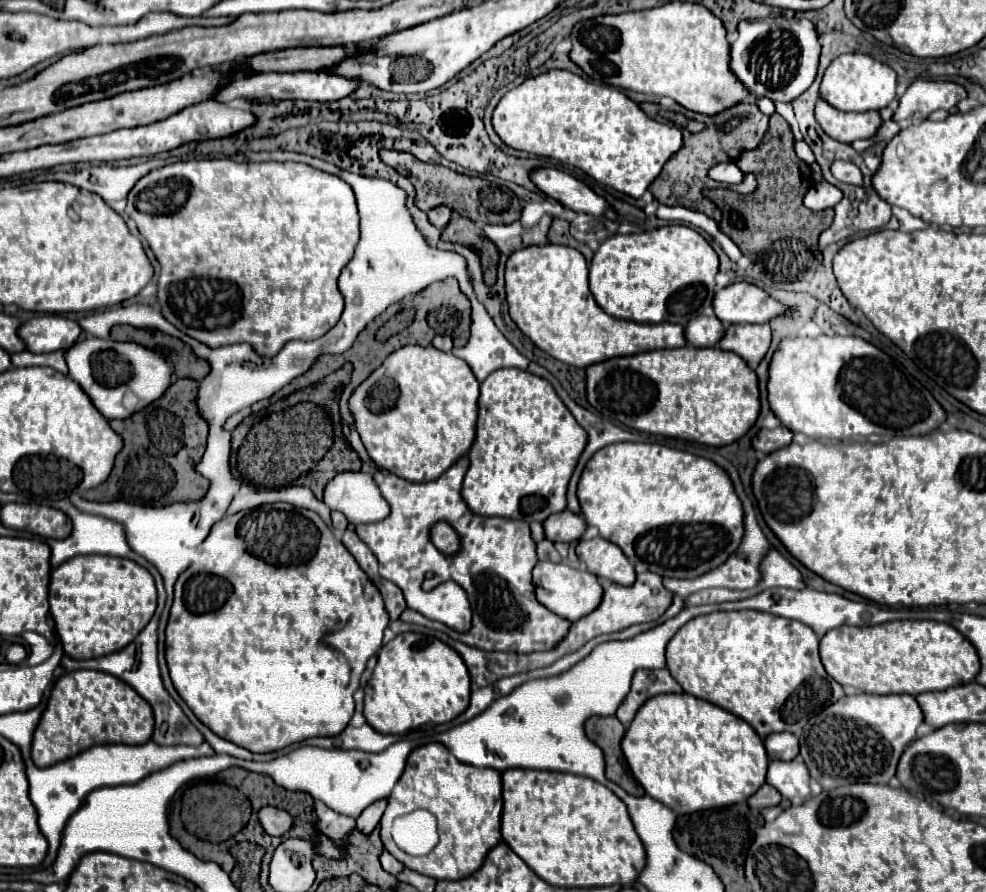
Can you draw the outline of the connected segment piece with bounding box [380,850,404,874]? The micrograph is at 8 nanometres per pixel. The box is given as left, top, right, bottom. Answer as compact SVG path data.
M384 850L382 852L382 856L380 856L380 864L382 864L382 868L386 870L386 872L390 872L390 874L398 874L404 866L388 852L388 850Z

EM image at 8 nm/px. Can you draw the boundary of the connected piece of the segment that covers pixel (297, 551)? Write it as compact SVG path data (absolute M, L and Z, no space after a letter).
M278 502L248 512L238 512L216 522L208 538L204 540L200 568L202 570L186 570L178 576L174 586L174 604L166 626L166 662L172 684L182 700L212 732L216 732L216 736L240 744L250 752L282 750L312 736L338 736L348 726L354 714L352 696L360 686L360 676L366 670L366 662L380 650L382 632L390 624L388 612L384 612L384 602L380 600L380 592L376 592L376 586L356 564L354 556L344 548L340 540L334 538L330 528L320 520L316 512Z

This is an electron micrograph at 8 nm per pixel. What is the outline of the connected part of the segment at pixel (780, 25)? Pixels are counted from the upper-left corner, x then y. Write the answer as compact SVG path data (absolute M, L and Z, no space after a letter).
M768 16L760 20L742 20L738 24L738 38L730 44L730 68L732 74L756 96L770 98L774 102L792 102L796 100L816 78L818 60L822 44L818 42L816 28L806 18L784 18Z

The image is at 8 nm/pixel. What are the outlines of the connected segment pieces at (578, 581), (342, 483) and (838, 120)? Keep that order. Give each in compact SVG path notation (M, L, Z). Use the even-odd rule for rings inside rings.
M538 562L534 566L534 592L540 604L544 604L548 610L552 610L554 614L576 622L578 618L586 616L588 612L592 612L600 600L602 600L602 586L598 584L598 578L590 572L580 572L570 568L568 564L554 564L554 562Z
M342 472L324 490L324 504L342 512L352 524L384 520L390 514L388 502L380 496L376 482L364 472Z
M818 100L816 104L816 120L828 136L844 144L852 144L854 140L874 136L878 126L882 124L880 114L874 110L860 112L860 114L854 112L846 114L828 106L828 102L824 100Z

